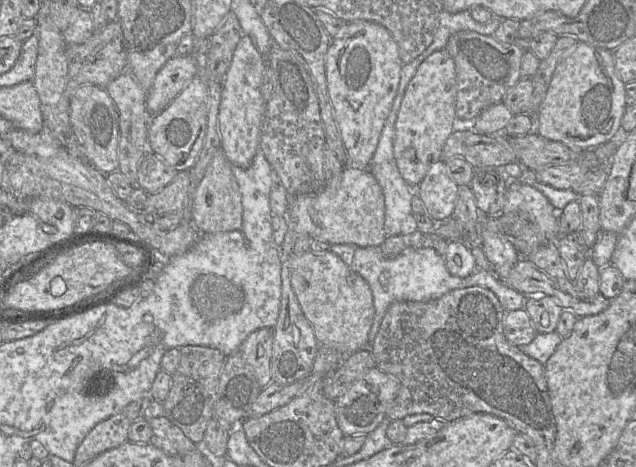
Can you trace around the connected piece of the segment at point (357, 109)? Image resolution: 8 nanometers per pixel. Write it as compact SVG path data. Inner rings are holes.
M349 22L332 38L325 60L327 88L347 166L368 169L398 90L402 66L397 43L378 23Z

